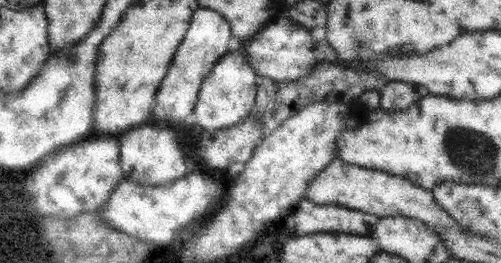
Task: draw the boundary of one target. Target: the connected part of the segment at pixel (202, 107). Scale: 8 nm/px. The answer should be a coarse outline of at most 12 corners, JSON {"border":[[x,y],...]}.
{"border":[[225,52],[201,80],[192,112],[204,131],[244,120],[256,73]]}

